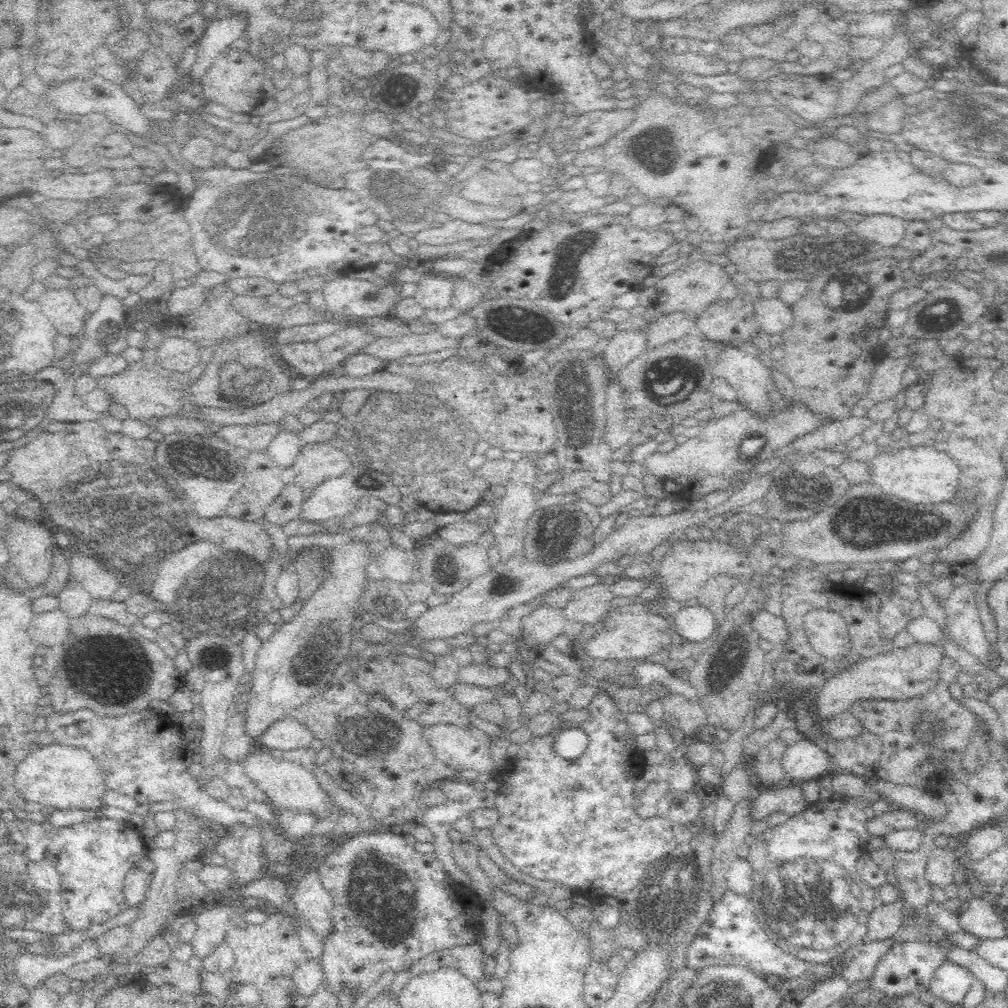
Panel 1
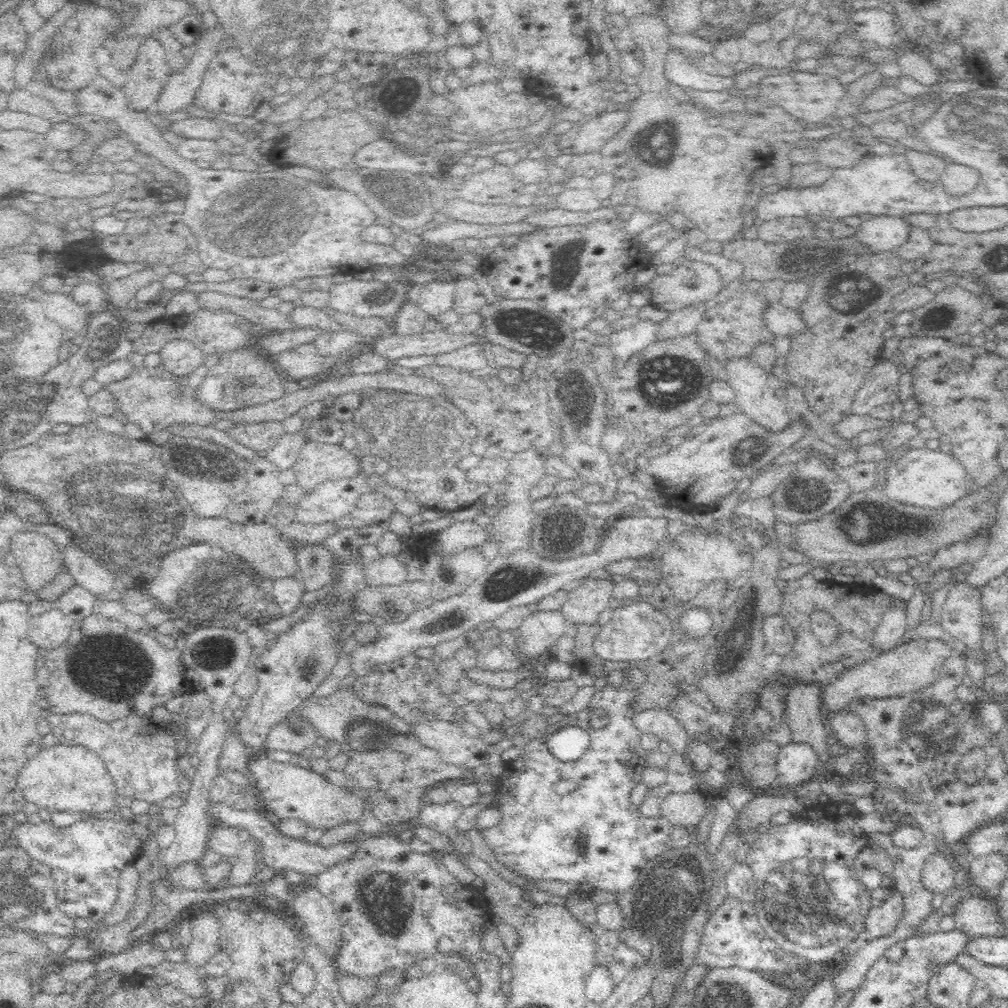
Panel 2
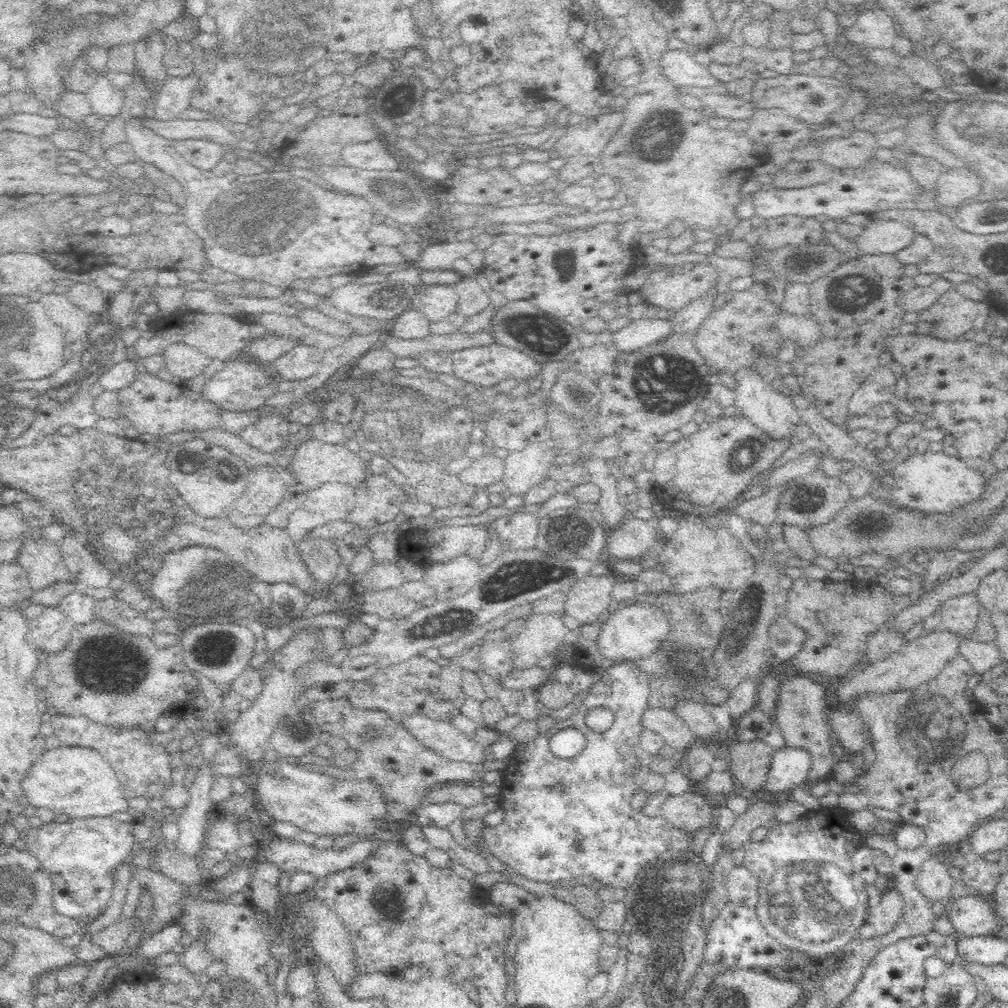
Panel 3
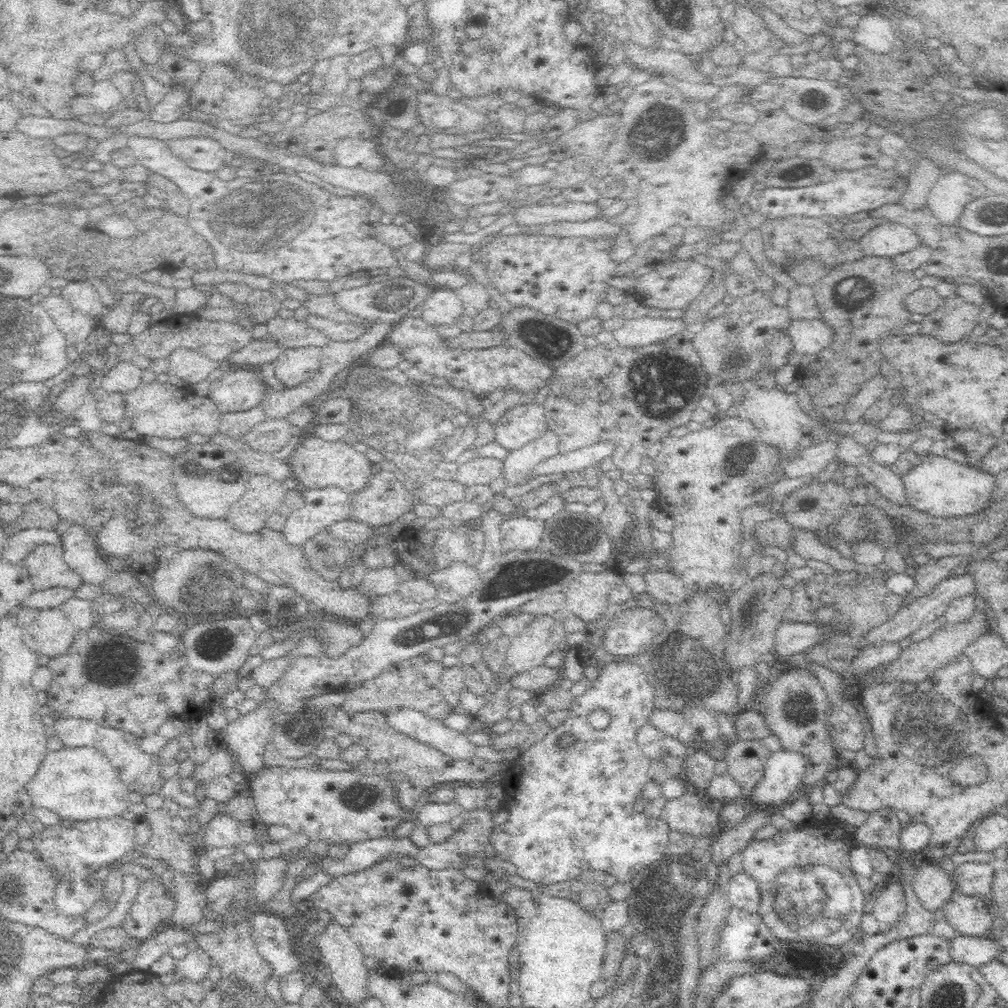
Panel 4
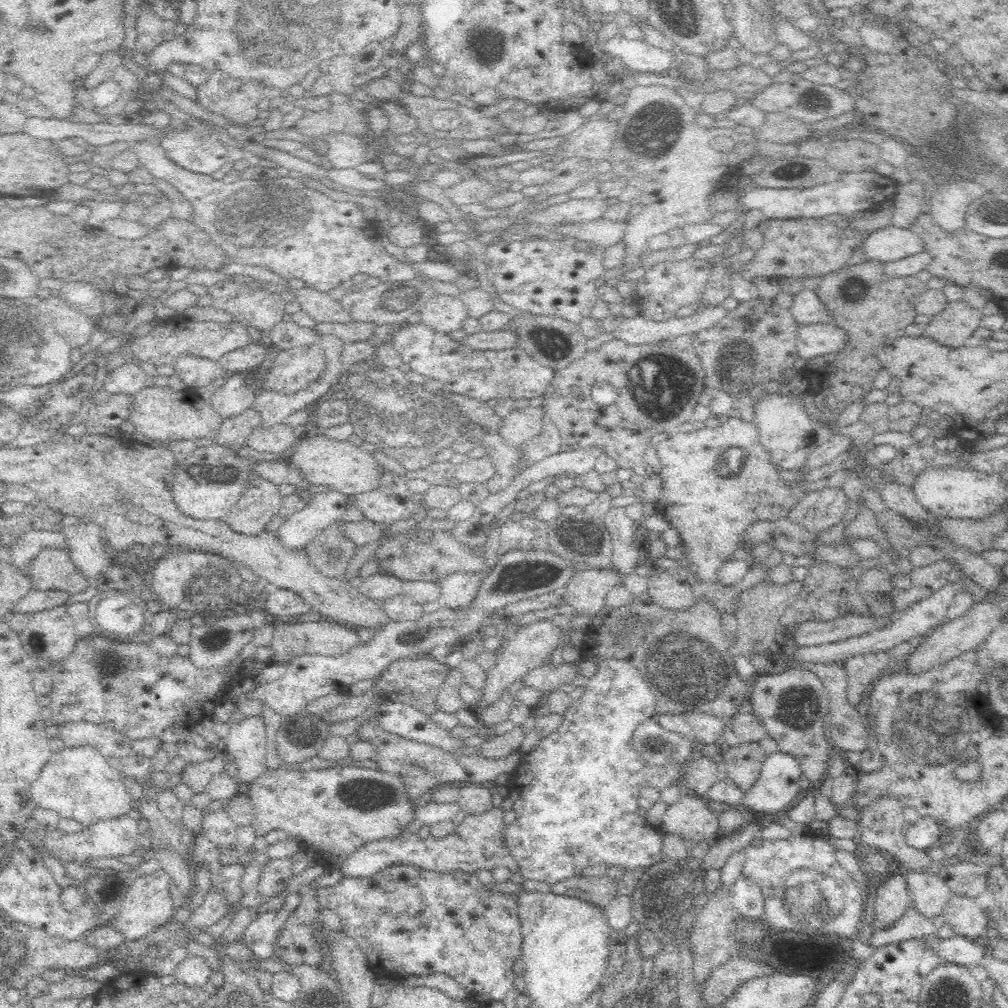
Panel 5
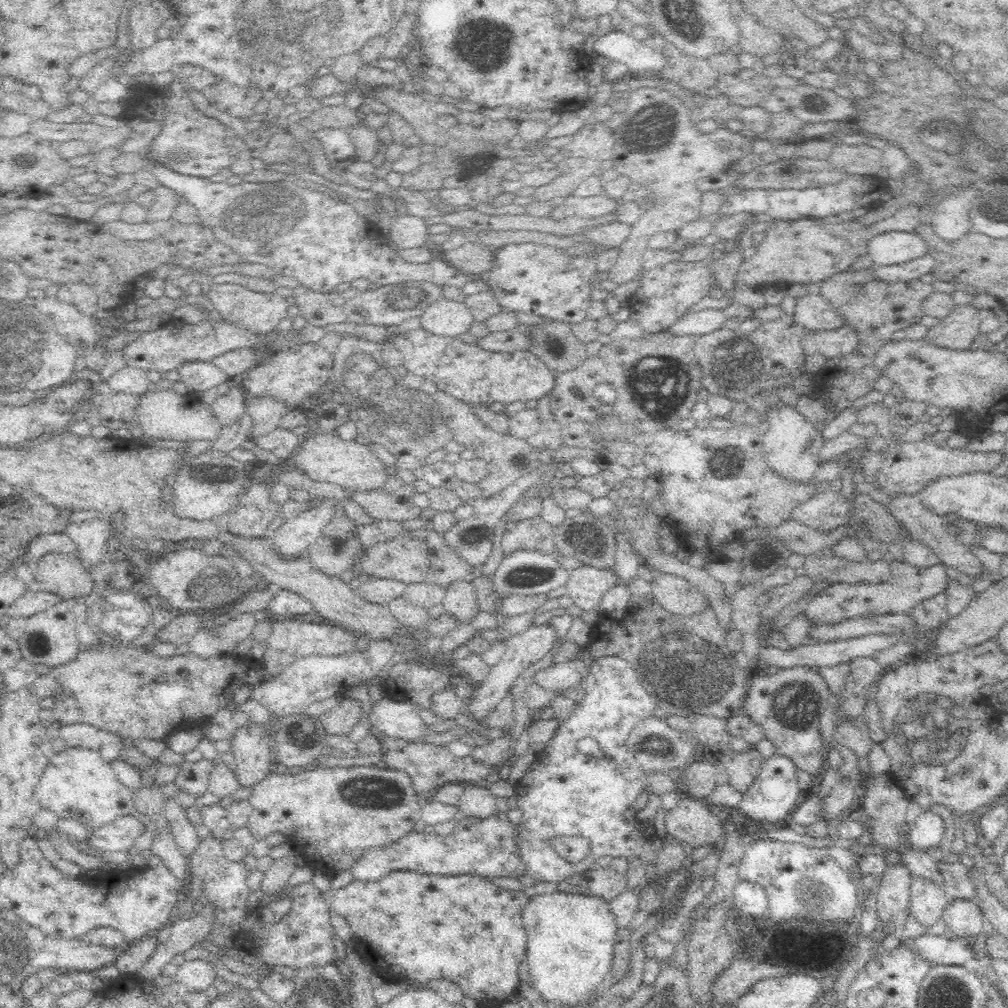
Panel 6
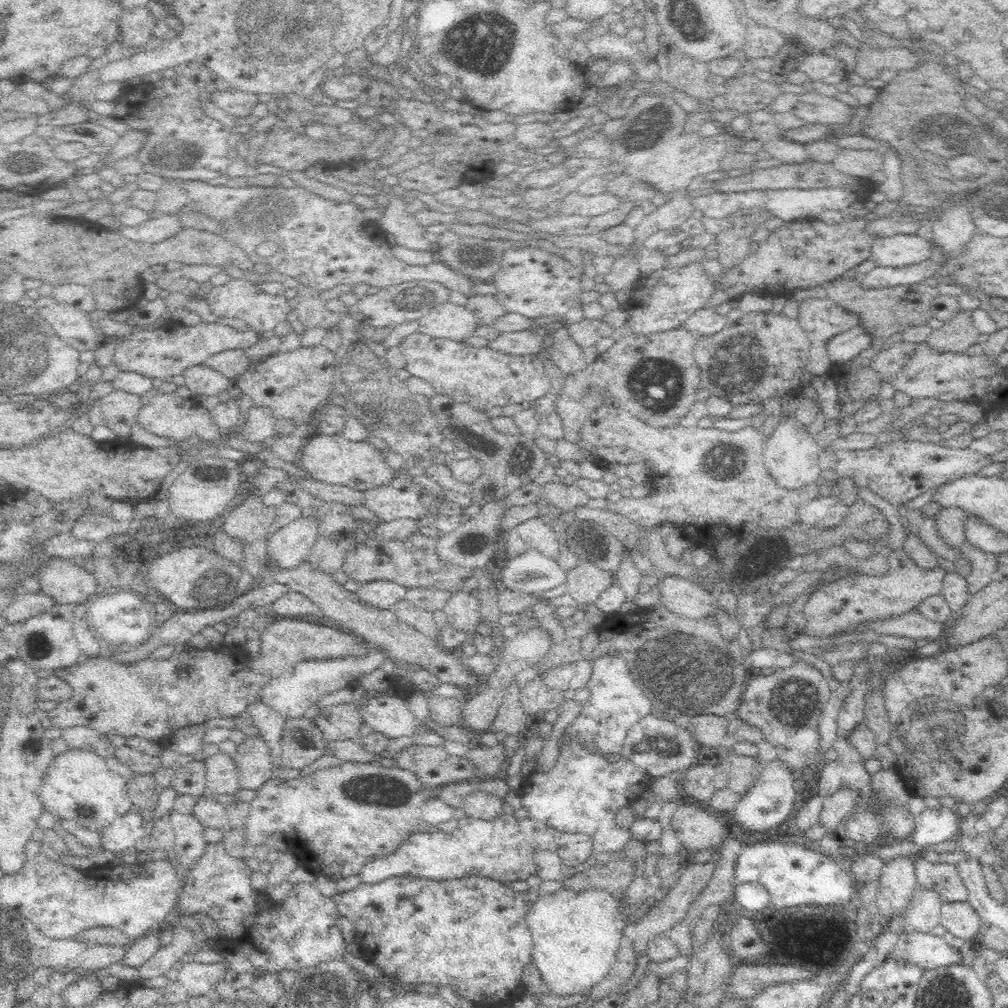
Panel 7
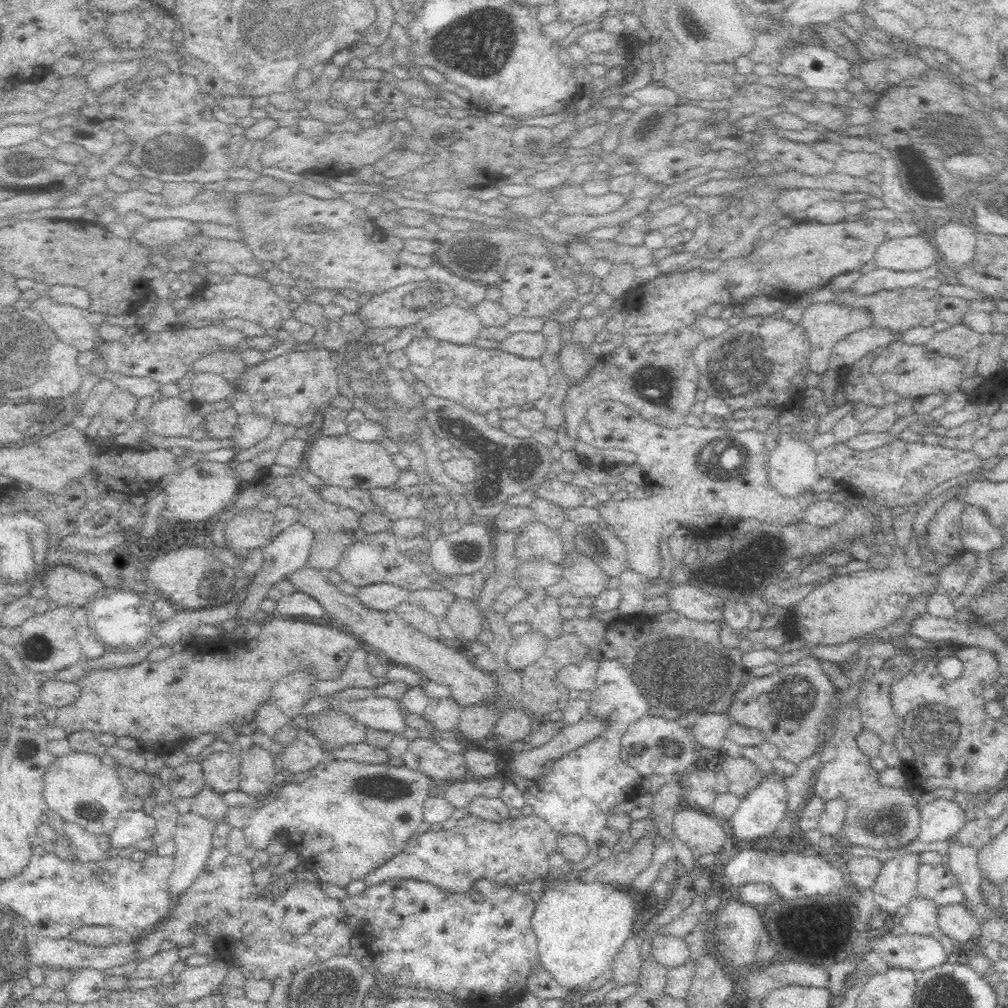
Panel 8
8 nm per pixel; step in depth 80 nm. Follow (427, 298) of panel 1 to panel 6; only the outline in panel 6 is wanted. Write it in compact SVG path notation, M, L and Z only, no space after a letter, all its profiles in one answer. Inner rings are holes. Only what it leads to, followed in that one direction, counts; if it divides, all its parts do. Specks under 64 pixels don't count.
M438 300L436 304L432 304L428 310L424 310L422 314L422 326L428 328L434 334L442 334L442 336L458 336L462 332L469 330L472 324L473 316L468 307L464 304L456 304L452 302L442 302ZM464 306L464 308L462 308ZM450 318L458 318L460 320L450 320Z

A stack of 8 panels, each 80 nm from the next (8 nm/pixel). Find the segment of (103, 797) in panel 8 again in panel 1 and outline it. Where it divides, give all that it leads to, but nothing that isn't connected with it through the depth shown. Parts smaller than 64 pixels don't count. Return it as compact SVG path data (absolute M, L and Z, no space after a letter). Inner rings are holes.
M50 744L50 746L36 748L34 752L27 754L18 764L18 772L13 775L13 779L25 802L38 808L52 806L51 810L96 811L102 806L100 798L102 798L102 792L108 787L104 784L104 778L98 766L100 766L99 761L92 758L84 748Z

